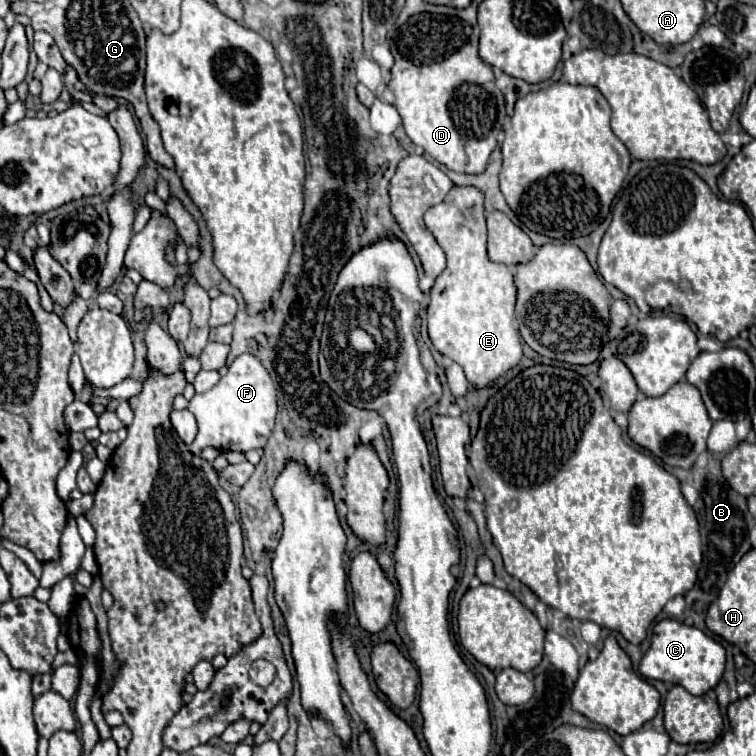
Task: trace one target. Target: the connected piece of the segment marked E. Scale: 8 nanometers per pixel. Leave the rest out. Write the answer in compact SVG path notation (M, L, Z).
M453 186L447 198L431 206L425 214L425 226L435 236L437 244L443 248L447 256L447 268L437 276L431 288L431 300L427 308L429 322L429 338L433 346L453 362L461 364L465 376L477 388L489 386L495 378L503 376L511 370L523 356L519 326L515 320L515 284L513 274L505 264L495 264L487 256L487 224L485 224L485 208L483 208L483 192L475 186Z

